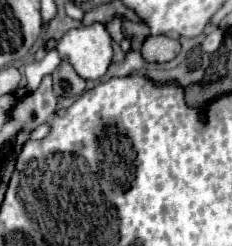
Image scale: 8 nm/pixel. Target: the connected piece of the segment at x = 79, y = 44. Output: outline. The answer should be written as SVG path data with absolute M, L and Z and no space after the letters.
M102 22L68 30L56 50L84 80L100 80L112 62L112 38Z

